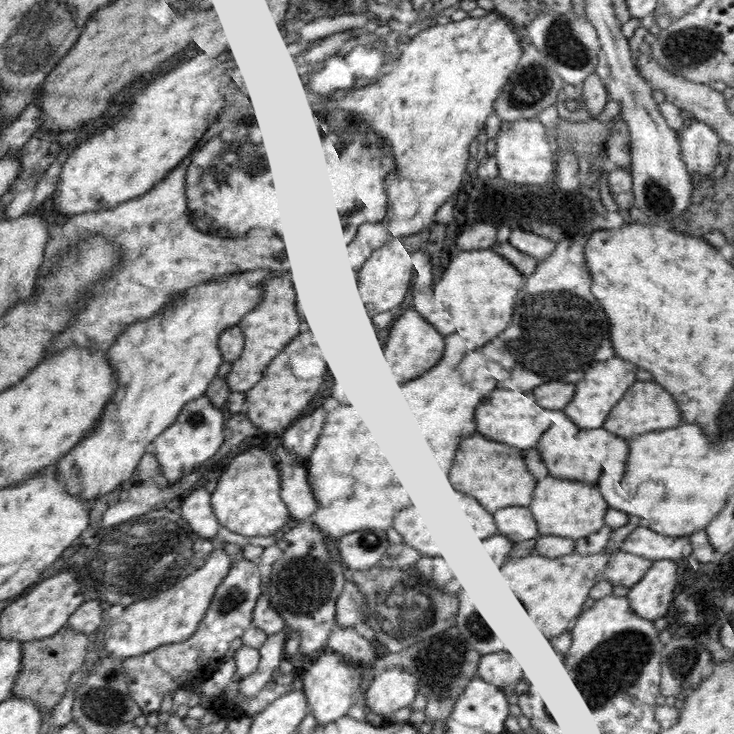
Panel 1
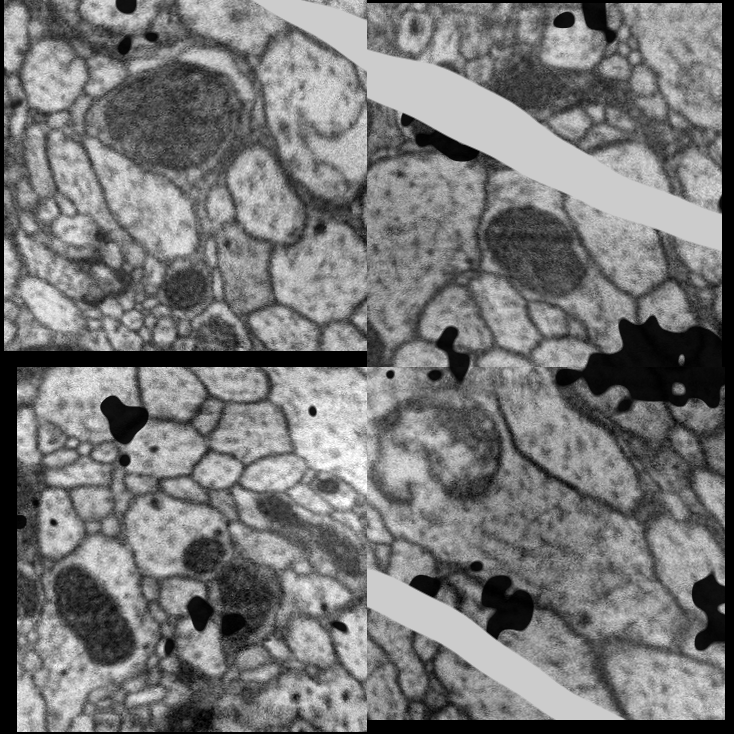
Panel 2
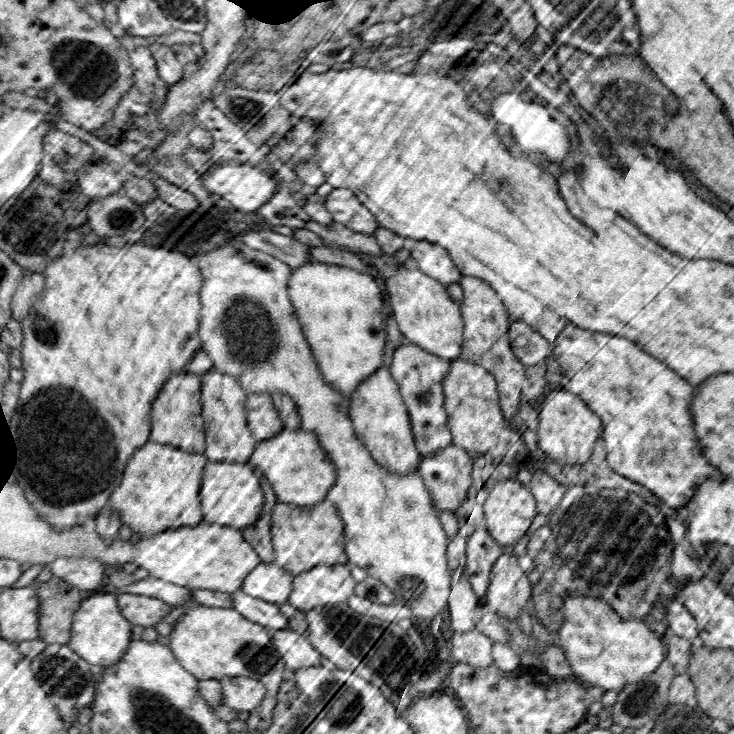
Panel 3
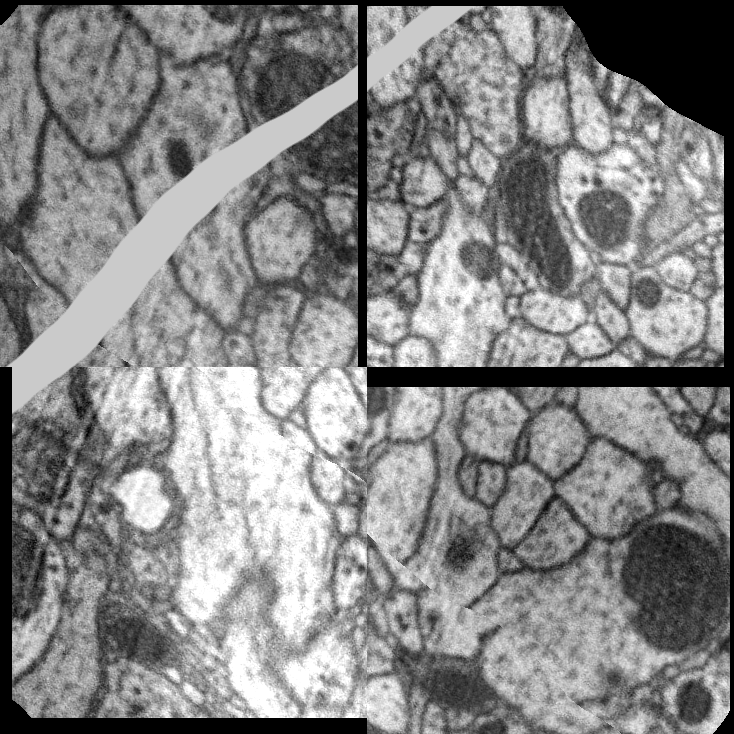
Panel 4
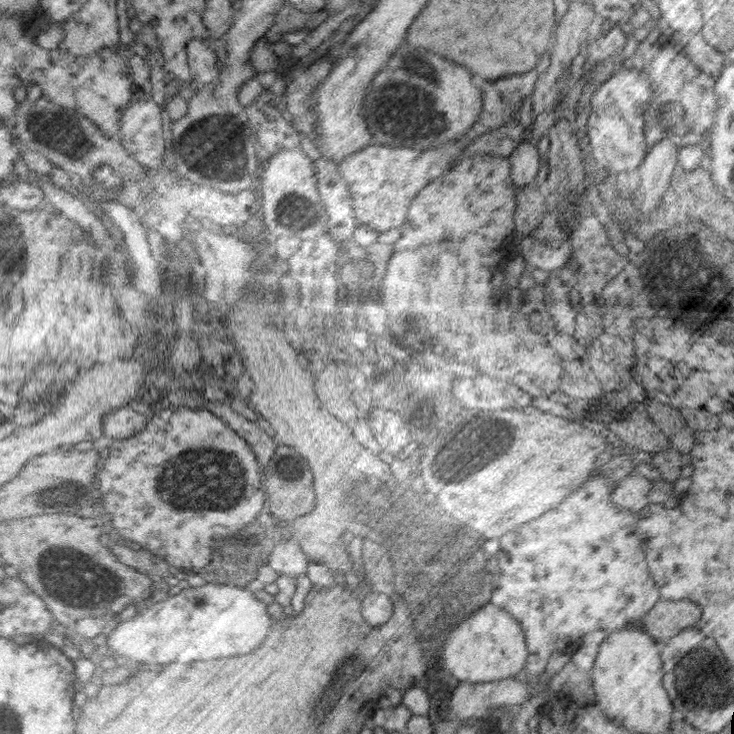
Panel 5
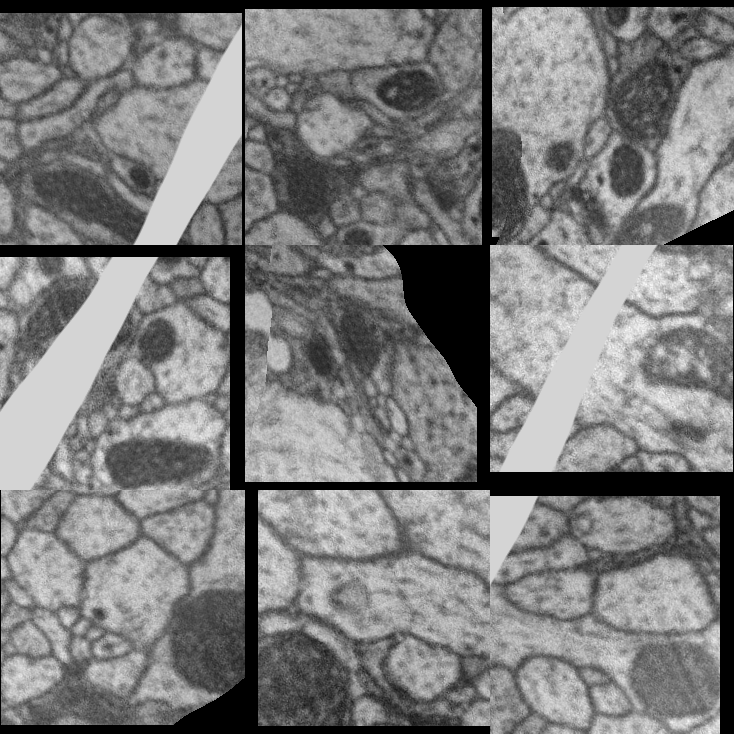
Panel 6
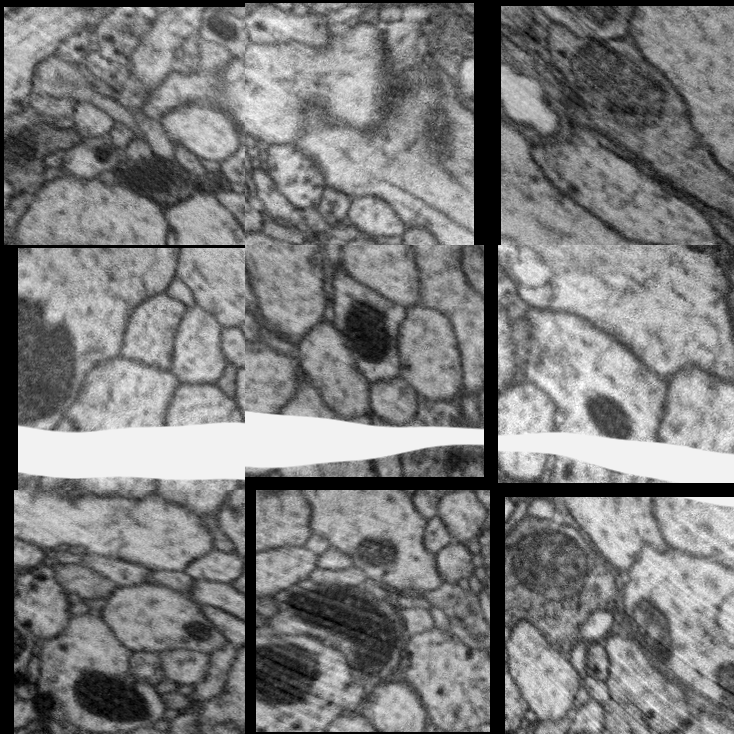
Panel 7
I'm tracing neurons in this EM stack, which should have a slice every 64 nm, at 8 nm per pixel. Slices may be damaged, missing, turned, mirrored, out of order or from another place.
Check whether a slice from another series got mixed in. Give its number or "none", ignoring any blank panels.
5

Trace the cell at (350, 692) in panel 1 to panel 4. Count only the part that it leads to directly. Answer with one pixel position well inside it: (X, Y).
(538, 230)

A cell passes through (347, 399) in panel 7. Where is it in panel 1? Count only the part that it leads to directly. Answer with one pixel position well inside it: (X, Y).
(413, 344)

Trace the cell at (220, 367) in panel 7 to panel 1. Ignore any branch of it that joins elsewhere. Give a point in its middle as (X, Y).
(591, 398)

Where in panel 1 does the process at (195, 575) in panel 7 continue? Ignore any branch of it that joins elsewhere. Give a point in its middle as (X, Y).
(516, 524)

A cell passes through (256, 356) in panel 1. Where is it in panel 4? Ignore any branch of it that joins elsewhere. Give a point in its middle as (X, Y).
(284, 375)

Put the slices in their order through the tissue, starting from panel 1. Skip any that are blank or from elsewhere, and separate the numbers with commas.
1, 2, 6, 3, 4, 7

